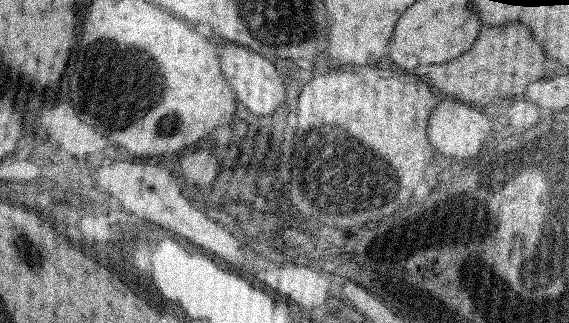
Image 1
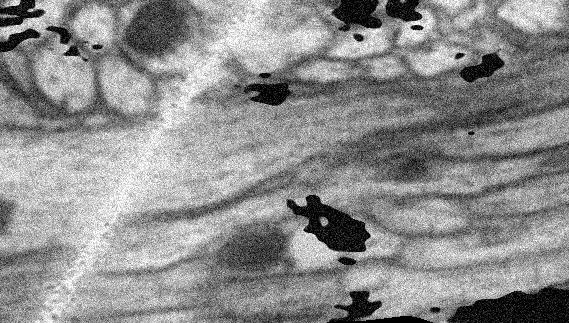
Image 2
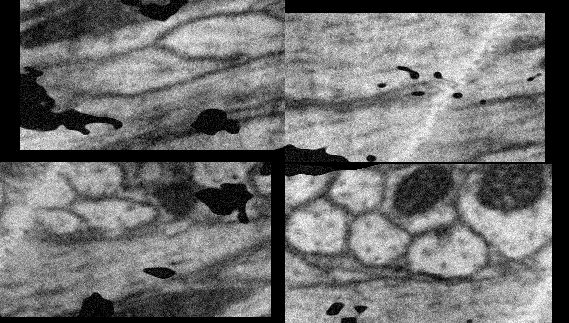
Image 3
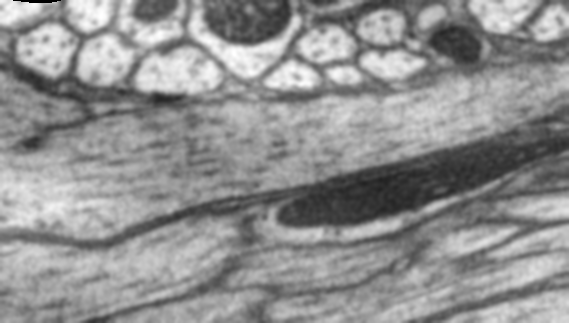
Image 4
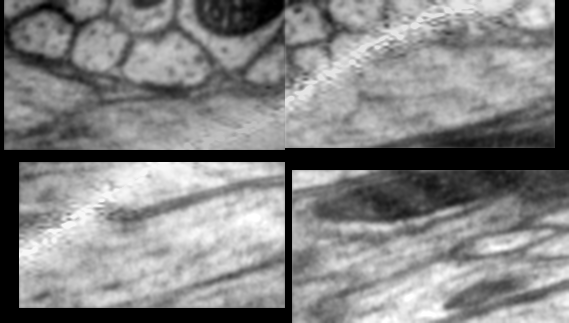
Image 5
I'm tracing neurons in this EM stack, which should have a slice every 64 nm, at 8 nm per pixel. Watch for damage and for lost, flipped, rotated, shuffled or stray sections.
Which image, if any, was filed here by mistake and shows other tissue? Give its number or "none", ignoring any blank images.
1

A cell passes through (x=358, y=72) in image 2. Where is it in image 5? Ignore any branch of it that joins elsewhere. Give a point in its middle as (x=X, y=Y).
(x=282, y=62)

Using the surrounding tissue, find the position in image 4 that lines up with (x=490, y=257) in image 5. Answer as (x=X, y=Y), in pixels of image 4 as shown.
(x=481, y=251)

